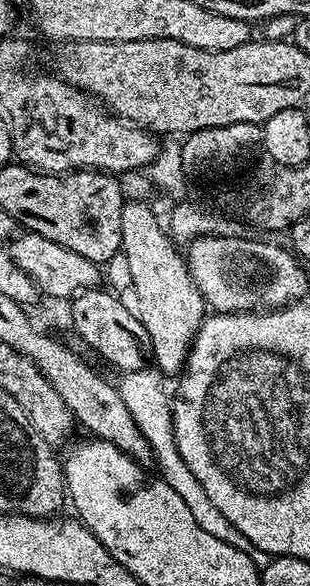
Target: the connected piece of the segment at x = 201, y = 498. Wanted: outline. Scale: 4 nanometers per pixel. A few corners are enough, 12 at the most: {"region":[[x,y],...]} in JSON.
{"region":[[158,369],[123,374],[121,400],[158,473],[205,532],[247,550],[177,452]]}

